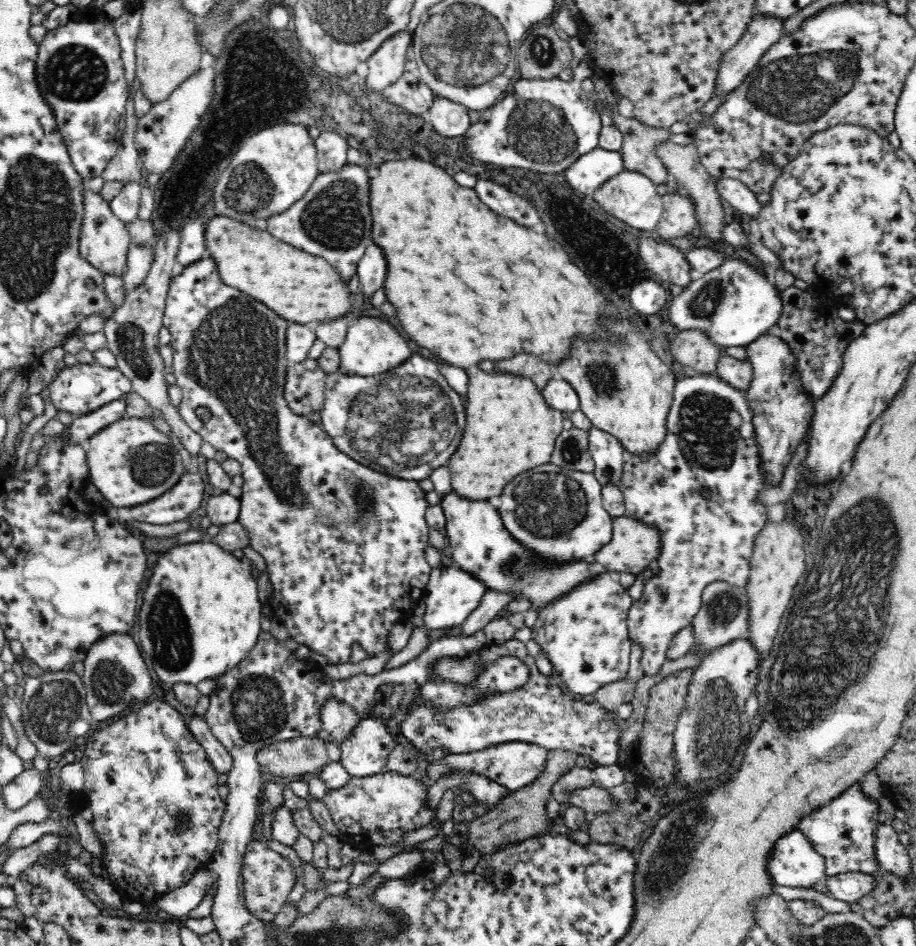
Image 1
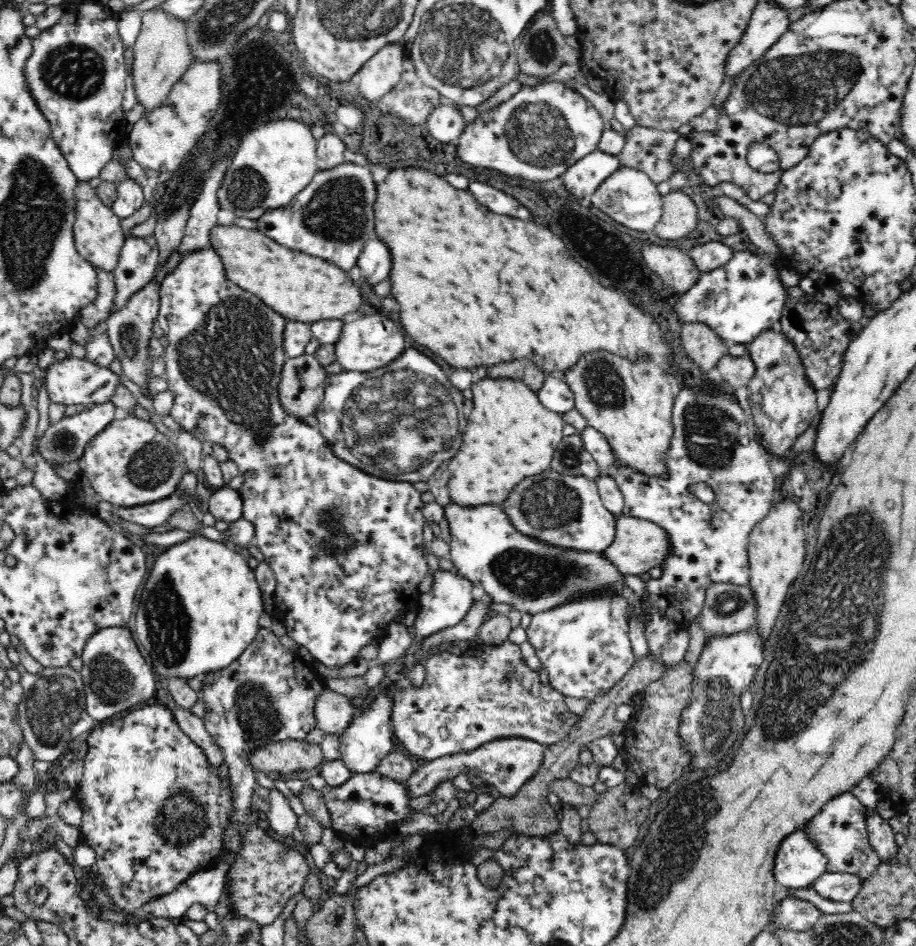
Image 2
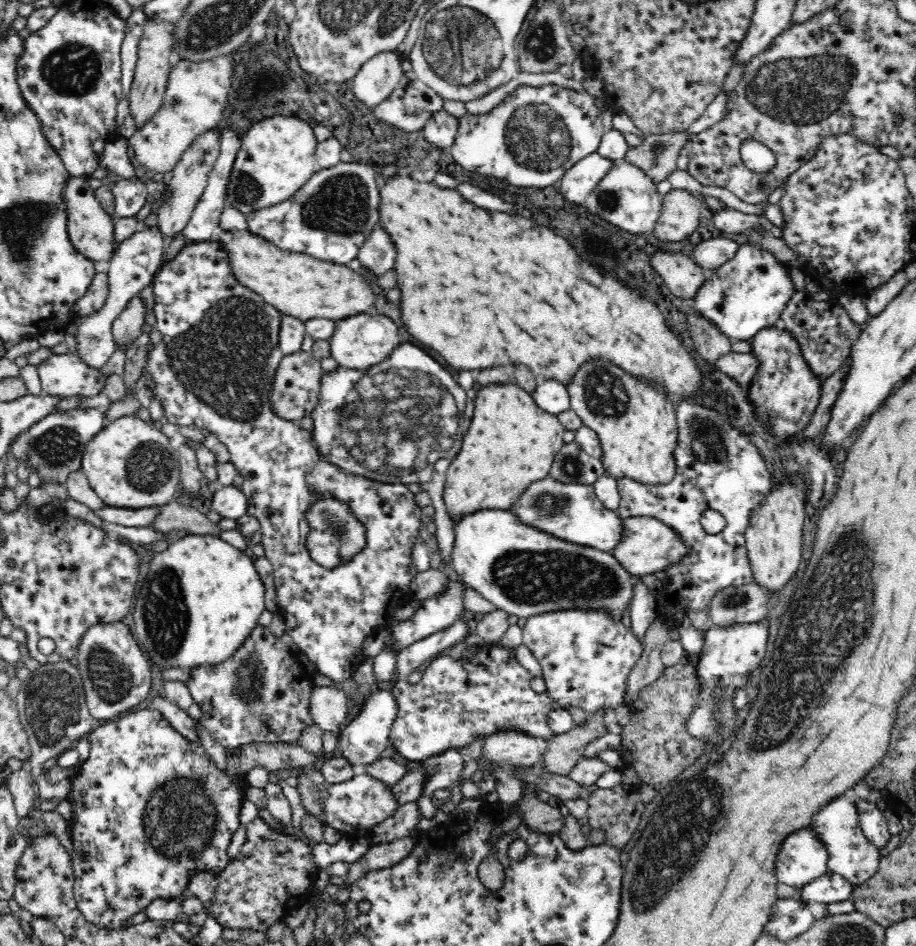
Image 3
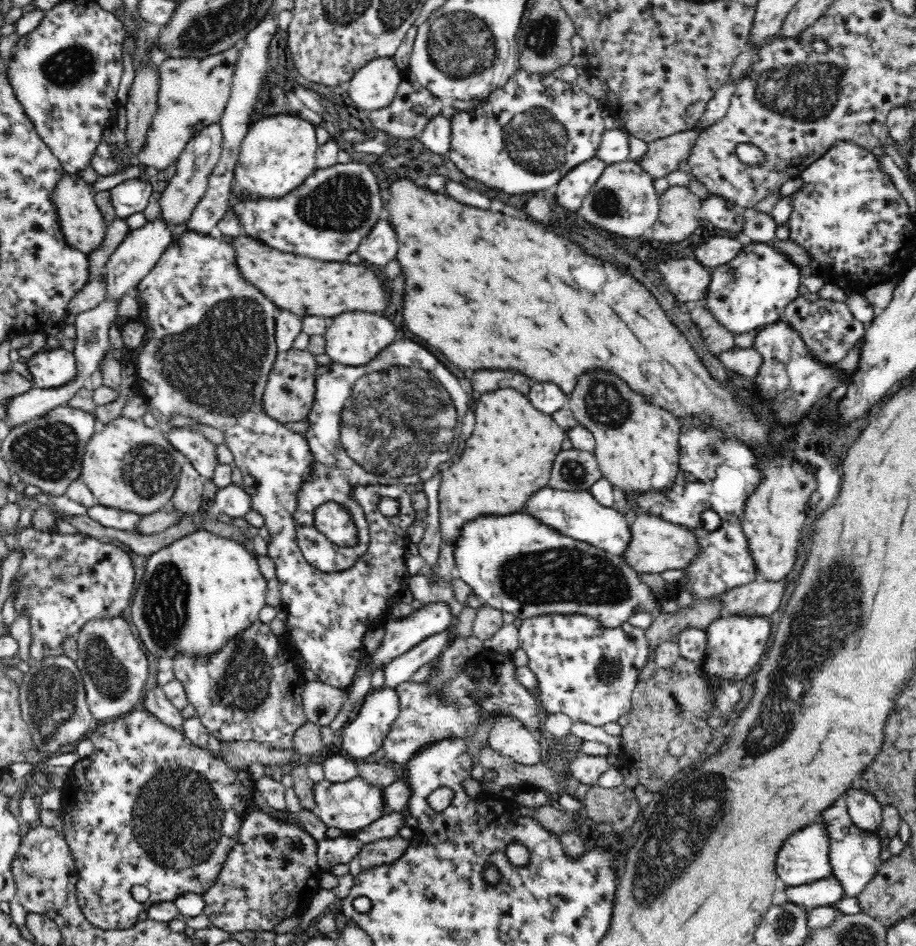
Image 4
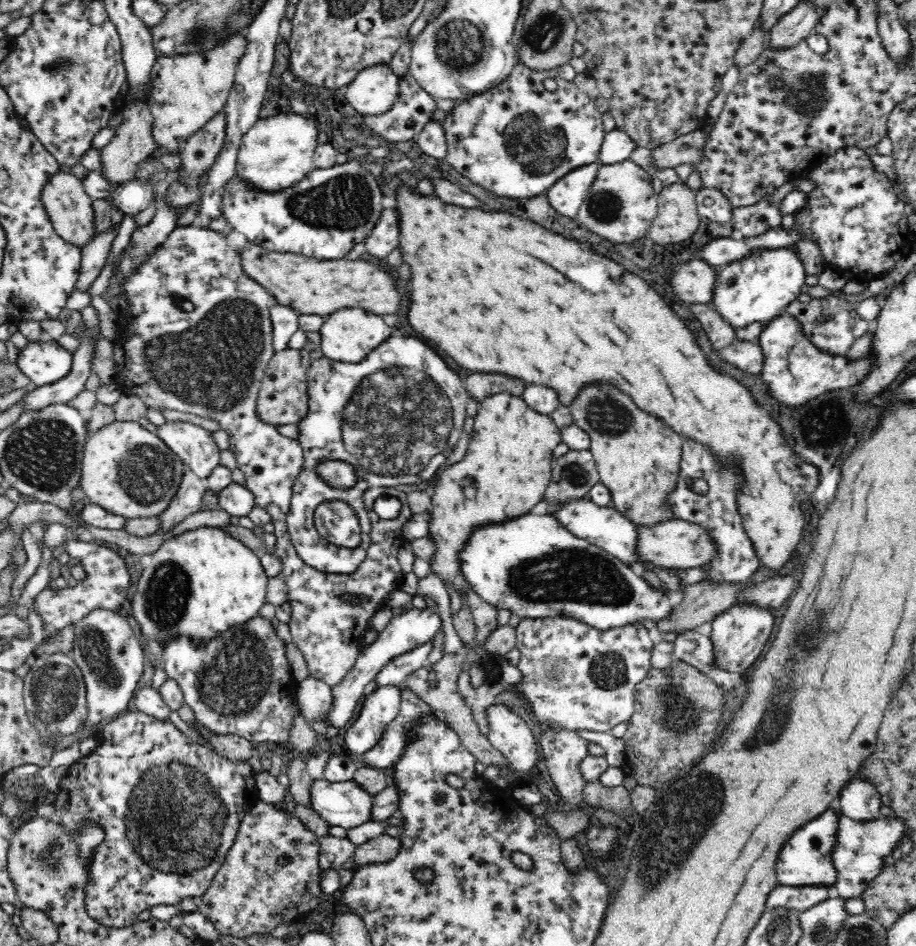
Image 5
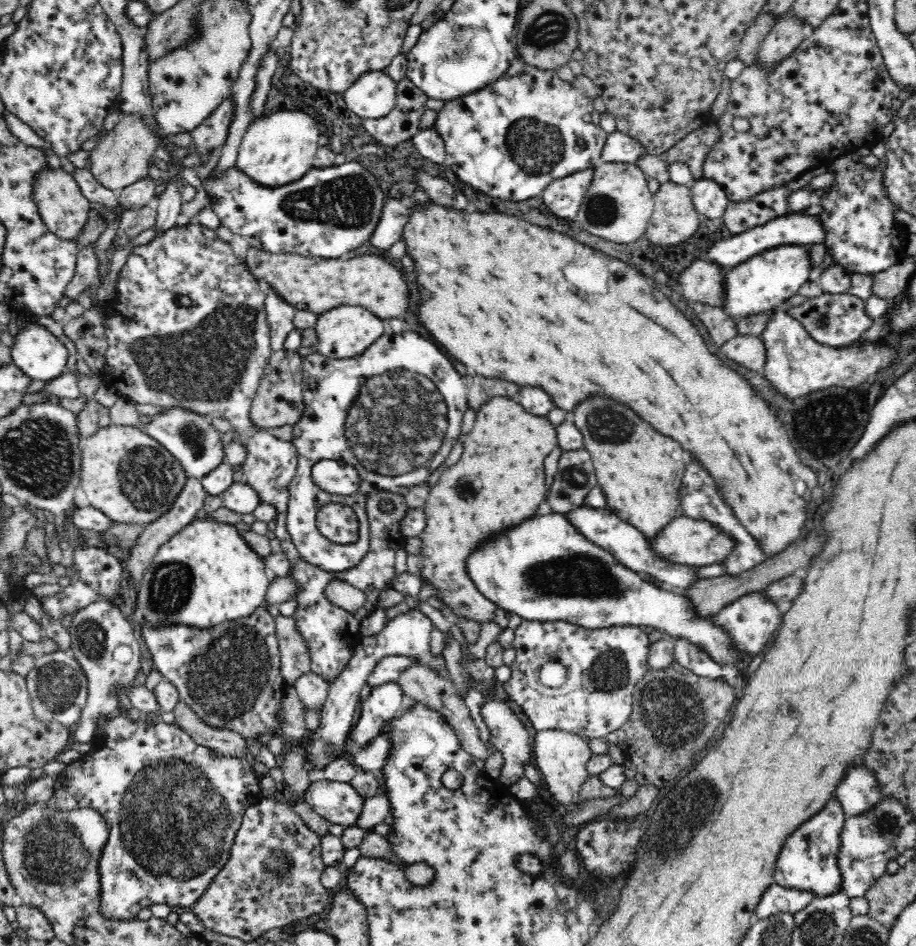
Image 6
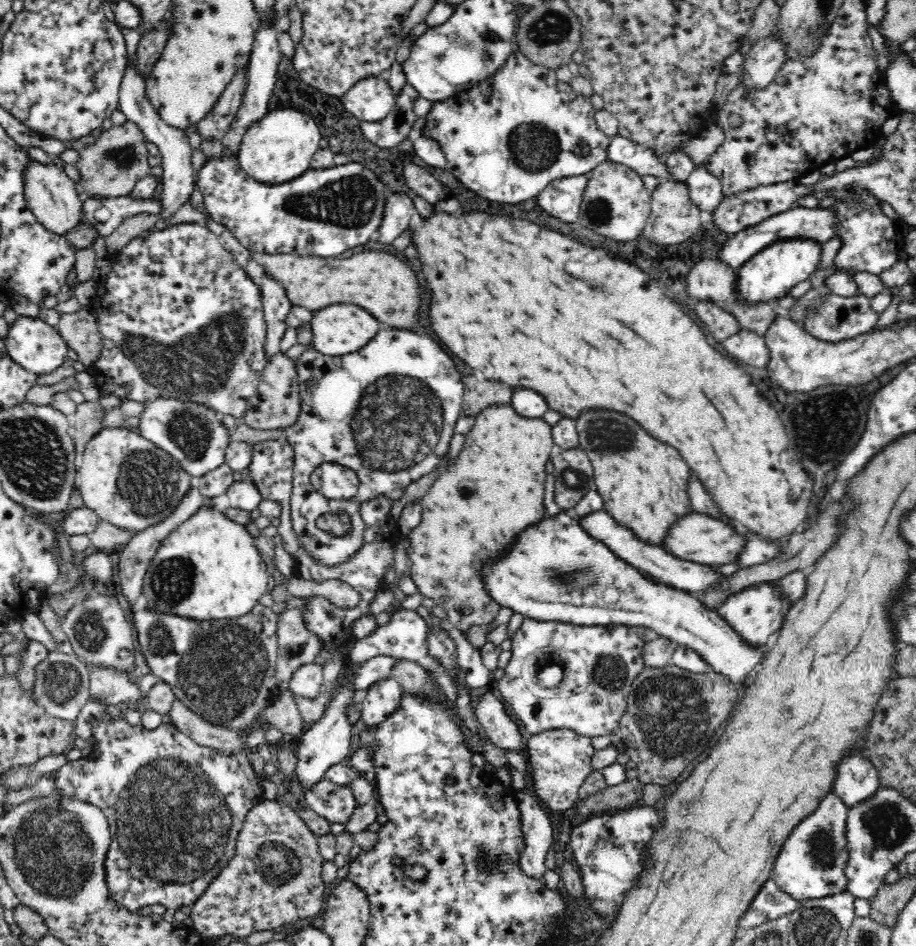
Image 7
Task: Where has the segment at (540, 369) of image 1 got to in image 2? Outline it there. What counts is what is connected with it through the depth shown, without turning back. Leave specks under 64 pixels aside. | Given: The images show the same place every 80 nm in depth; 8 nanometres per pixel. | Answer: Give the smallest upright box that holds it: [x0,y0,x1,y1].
[486,360,546,392]

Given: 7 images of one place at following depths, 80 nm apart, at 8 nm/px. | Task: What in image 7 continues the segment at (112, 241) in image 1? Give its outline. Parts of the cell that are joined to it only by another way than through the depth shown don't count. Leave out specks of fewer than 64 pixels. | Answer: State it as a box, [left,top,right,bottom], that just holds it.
[22,159,82,236]

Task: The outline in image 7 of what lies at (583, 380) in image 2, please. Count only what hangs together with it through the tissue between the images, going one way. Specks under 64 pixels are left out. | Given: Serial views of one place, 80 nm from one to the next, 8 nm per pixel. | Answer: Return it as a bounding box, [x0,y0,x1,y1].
[576,412,693,547]

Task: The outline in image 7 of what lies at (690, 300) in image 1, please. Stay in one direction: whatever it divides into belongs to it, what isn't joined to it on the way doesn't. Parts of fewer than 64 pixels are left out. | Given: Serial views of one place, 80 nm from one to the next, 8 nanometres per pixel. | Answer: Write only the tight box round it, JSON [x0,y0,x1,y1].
[737,238,823,305]

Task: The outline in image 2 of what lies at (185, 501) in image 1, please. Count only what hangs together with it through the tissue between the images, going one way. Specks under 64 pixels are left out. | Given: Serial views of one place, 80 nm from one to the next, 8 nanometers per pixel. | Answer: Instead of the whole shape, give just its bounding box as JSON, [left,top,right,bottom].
[112,493,185,528]

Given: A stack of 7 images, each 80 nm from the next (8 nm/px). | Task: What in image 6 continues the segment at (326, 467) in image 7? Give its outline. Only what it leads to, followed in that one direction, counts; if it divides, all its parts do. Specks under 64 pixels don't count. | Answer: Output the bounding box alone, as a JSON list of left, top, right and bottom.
[311,459,361,496]

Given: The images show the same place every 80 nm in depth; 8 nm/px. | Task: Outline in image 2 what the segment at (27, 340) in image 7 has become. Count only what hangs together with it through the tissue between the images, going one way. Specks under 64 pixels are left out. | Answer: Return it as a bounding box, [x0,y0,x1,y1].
[42,357,120,406]

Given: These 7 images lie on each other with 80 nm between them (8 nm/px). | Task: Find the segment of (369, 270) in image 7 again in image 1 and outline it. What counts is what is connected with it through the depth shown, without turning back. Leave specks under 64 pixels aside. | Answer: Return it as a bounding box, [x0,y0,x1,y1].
[206,215,354,325]

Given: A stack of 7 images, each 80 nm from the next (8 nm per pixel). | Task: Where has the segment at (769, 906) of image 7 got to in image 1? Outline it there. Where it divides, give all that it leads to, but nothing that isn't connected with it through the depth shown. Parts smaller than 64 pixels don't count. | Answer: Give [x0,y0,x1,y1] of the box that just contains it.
[824,873,874,902]

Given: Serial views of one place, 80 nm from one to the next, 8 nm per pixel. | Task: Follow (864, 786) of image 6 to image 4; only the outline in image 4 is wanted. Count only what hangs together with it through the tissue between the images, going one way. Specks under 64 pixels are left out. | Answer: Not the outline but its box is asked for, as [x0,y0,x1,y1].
[844,787,882,831]

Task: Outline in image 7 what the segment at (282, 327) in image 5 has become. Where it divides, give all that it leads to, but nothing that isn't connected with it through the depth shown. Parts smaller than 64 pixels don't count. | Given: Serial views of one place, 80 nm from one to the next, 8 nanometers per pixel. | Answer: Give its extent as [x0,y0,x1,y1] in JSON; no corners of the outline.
[259,272,293,360]

